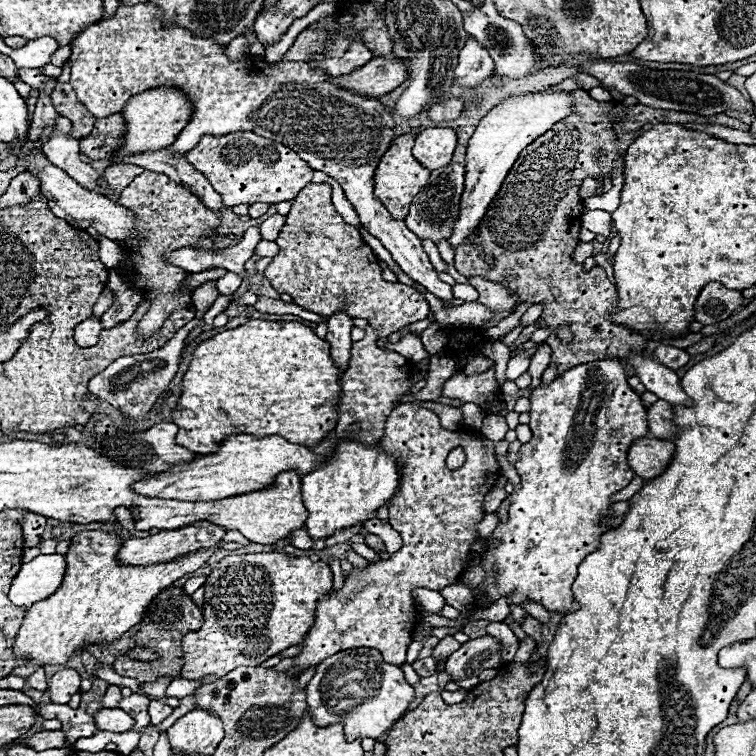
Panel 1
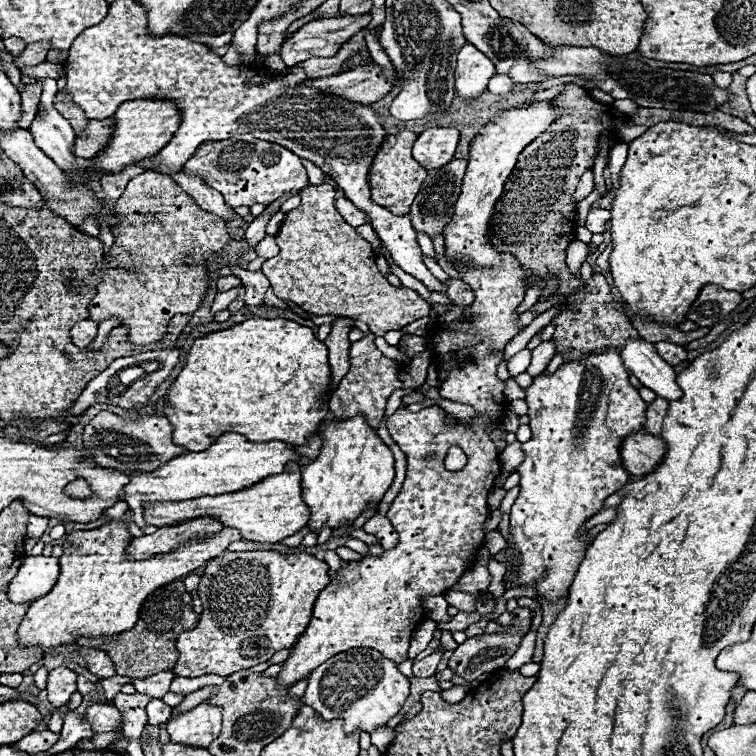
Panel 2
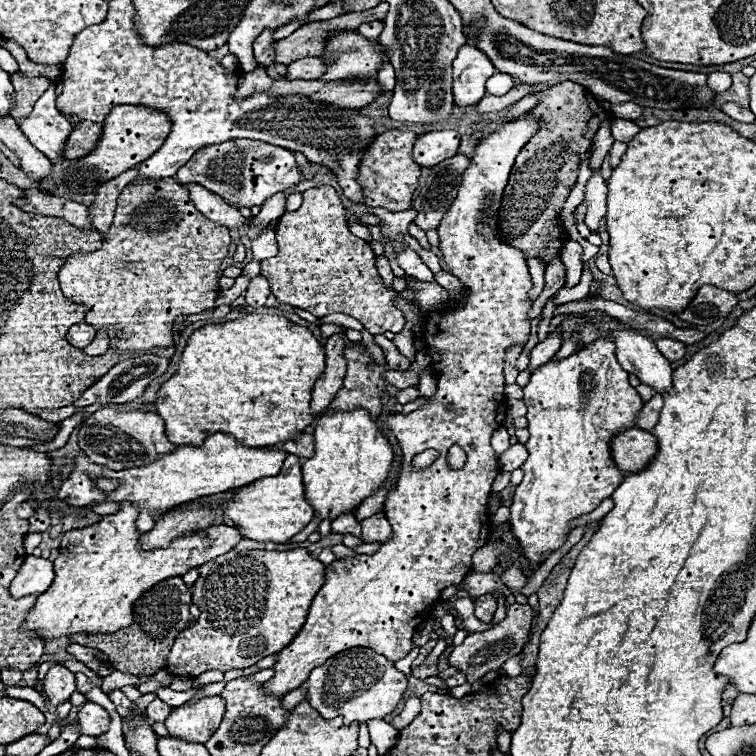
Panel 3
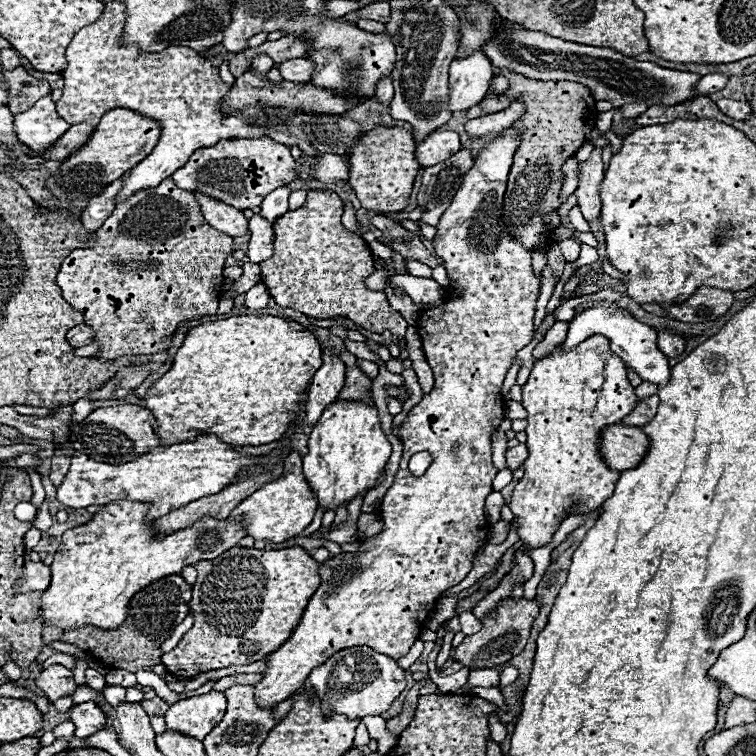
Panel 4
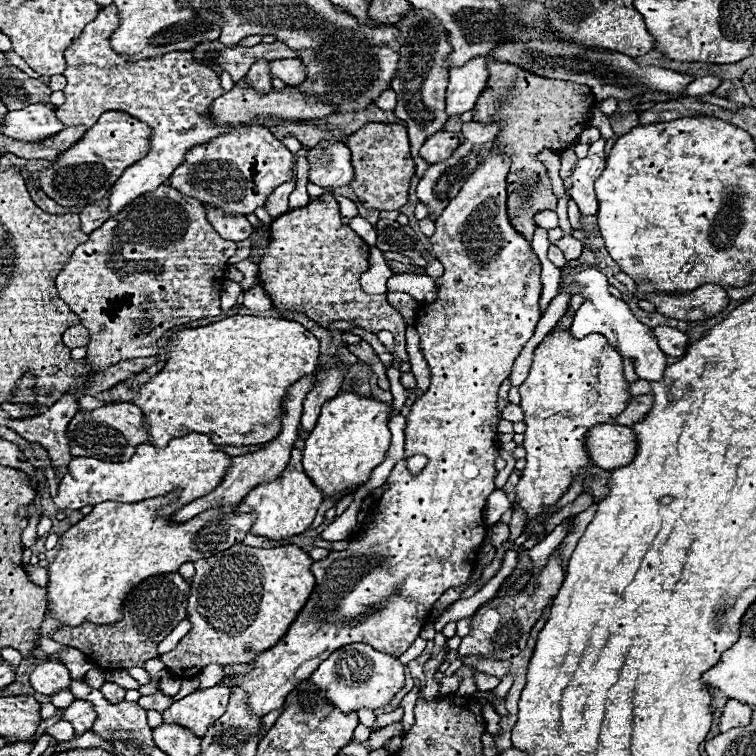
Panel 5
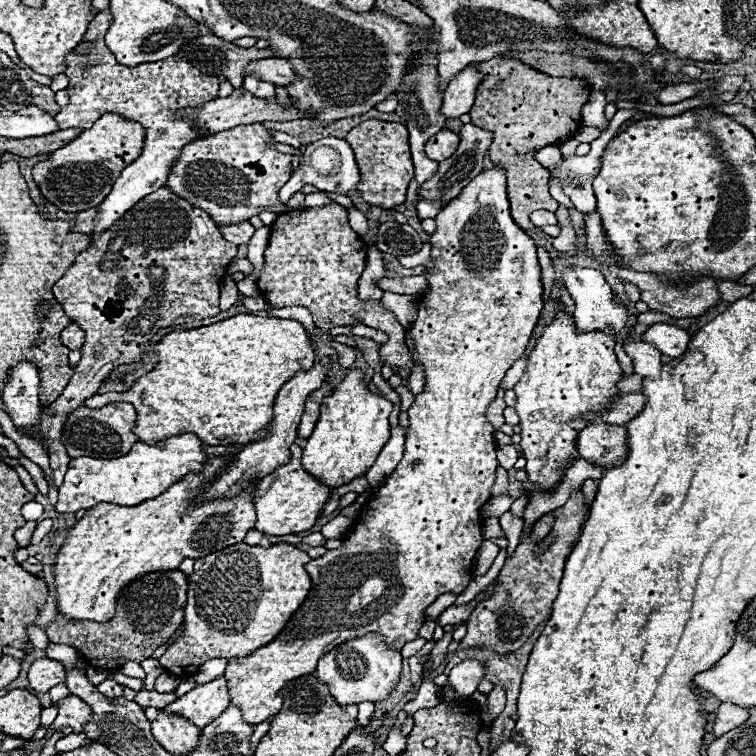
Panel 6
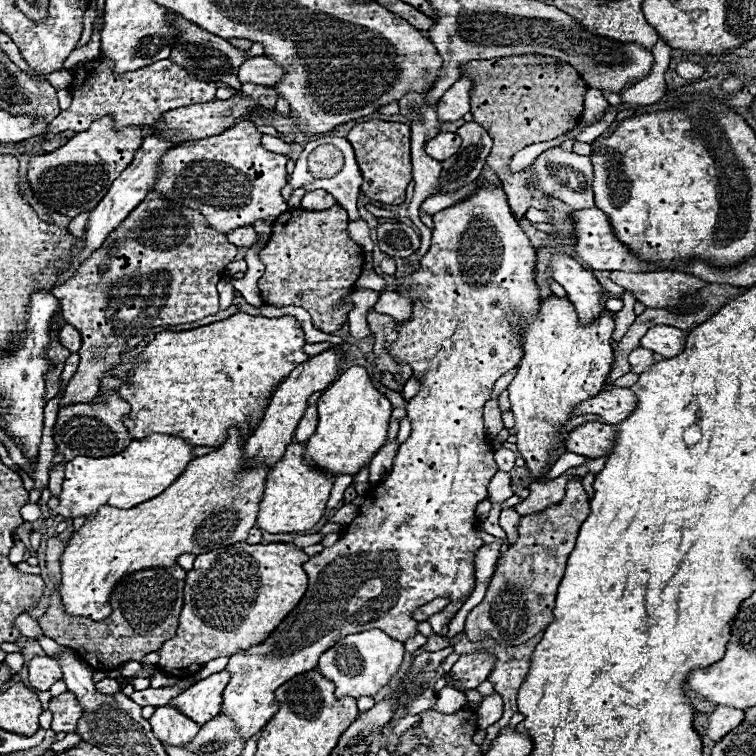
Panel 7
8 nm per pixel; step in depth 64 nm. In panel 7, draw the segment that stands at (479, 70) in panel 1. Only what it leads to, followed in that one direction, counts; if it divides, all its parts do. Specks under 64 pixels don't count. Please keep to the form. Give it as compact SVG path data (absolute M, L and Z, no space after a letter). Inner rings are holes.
M462 76L444 92L444 96L438 102L438 118L444 122L454 122L462 118L466 112L470 112L470 90L472 90L472 80Z

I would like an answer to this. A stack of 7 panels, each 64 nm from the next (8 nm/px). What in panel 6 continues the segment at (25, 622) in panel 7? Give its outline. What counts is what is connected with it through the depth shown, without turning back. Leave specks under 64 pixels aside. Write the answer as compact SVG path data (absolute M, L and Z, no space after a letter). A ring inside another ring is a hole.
M28 626L28 634L30 634L30 642L34 644L34 648L40 648L40 650L46 650L46 646L50 644L48 636L44 630L40 630L38 626Z

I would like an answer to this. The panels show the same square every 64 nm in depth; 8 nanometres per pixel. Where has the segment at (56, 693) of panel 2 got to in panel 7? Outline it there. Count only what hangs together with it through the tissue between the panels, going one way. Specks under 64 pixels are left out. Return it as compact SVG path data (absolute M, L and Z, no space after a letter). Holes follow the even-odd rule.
M36 656L28 664L28 678L32 688L36 690L50 690L50 686L62 680L60 664L50 656Z

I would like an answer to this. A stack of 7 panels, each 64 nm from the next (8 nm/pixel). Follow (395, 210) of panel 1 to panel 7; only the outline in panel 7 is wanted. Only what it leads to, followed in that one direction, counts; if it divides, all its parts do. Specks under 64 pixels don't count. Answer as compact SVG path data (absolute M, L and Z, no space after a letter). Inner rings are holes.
M370 120L356 124L348 132L348 142L356 152L360 172L364 176L362 194L372 202L382 204L402 204L406 186L412 182L412 164L410 164L410 128L398 122Z

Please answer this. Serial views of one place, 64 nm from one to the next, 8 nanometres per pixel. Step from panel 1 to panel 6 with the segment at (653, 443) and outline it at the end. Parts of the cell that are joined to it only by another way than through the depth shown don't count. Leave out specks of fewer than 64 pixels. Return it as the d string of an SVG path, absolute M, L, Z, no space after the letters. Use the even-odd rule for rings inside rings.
M594 422L578 436L578 452L584 460L602 468L614 468L626 460L626 428Z

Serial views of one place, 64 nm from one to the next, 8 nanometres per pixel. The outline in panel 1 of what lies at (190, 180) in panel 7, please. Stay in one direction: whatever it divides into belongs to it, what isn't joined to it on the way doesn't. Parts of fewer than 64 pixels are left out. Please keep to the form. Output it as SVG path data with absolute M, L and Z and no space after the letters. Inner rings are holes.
M254 132L202 136L186 158L210 180L212 188L222 196L222 202L228 208L238 204L278 204L292 200L302 186L312 182L314 176L314 170L294 150Z

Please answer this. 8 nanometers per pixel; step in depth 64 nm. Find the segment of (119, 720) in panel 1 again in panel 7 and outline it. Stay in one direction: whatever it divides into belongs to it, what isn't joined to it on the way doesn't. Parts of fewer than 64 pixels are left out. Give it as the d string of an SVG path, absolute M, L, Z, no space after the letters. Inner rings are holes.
M64 692L50 700L48 710L54 714L52 730L54 732L76 732L76 724L84 714L84 708L72 692Z

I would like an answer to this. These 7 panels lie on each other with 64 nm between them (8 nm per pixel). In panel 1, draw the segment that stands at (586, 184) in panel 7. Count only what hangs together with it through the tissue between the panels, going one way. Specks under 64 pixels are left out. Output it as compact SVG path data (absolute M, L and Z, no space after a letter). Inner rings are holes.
M594 210L594 212L584 212L582 216L582 228L592 230L602 236L610 236L612 232L612 214L604 210Z

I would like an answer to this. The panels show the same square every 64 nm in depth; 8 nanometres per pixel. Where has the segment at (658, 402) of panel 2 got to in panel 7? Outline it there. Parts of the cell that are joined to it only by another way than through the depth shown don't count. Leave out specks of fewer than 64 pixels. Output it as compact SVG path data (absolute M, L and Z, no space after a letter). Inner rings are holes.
M612 388L600 392L600 396L582 402L578 408L574 408L573 416L580 414L598 414L602 422L606 424L618 424L620 420L626 420L630 412L634 412L636 396L628 388Z

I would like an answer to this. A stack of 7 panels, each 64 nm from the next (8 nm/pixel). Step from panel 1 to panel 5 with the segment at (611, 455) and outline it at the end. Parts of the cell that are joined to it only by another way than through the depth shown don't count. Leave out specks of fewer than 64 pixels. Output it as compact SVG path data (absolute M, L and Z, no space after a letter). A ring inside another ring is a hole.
M564 330L564 332L550 332L544 338L544 342L536 348L530 374L526 382L520 386L520 396L522 396L520 408L524 410L524 422L526 422L526 432L524 432L526 438L522 442L522 446L526 448L526 468L514 490L516 492L514 506L520 506L528 516L528 530L526 530L528 538L534 536L544 538L546 536L544 522L554 514L554 510L548 508L552 508L560 500L560 496L568 492L570 484L580 472L584 472L584 492L590 492L594 502L600 502L602 496L606 496L612 472L602 470L592 462L590 454L586 452L586 434L592 426L614 420L622 412L622 408L630 404L632 394L630 394L630 384L622 372L622 356L606 342L602 334L588 334L582 340L572 340L570 332Z

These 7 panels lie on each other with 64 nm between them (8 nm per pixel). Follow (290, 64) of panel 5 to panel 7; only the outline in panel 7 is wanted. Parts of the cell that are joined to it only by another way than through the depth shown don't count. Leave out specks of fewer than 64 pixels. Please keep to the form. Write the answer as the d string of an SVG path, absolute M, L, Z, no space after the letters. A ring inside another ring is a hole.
M256 56L256 58L250 58L246 60L246 64L242 64L242 68L238 70L238 78L244 82L252 82L252 84L266 84L266 86L272 86L272 84L278 84L284 76L284 68L266 58L266 56Z

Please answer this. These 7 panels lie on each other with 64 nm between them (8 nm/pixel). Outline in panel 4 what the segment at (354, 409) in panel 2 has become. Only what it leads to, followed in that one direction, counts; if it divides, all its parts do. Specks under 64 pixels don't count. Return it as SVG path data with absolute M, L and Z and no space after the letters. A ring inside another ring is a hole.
M344 350L340 354L340 358L346 364L346 384L342 388L342 392L338 394L338 400L354 400L354 402L364 402L368 406L374 406L372 400L372 378L360 370L360 366L356 364L356 356L348 350Z

